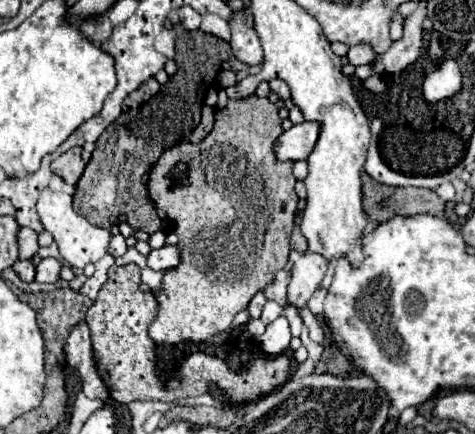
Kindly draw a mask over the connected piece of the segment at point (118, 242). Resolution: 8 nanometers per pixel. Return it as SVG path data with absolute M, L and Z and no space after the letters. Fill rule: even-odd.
M115 234L115 236L111 238L109 246L107 246L107 252L109 252L113 258L119 258L119 256L123 256L123 254L125 254L125 250L127 250L125 238L123 238L121 234Z

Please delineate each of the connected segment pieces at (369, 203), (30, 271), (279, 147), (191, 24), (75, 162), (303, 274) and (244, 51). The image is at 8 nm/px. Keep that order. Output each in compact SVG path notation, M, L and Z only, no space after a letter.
M361 174L363 180L363 210L375 222L385 222L389 216L403 214L431 214L443 218L445 202L425 188L393 188L373 180L369 174Z
M17 260L17 262L13 264L13 270L17 272L17 276L19 276L23 282L33 282L35 266L31 264L31 260Z
M301 122L297 126L291 126L289 130L285 130L273 146L273 152L277 156L277 160L307 160L307 156L311 154L317 136L319 136L319 124L317 122Z
M181 6L181 8L177 10L177 14L179 14L181 24L183 24L187 30L197 30L197 28L199 28L201 16L199 16L191 6Z
M75 146L75 148L67 150L65 154L61 154L59 158L55 158L51 162L51 170L57 176L61 176L67 184L77 184L77 180L81 178L89 158L91 158L89 152L85 152L81 146Z
M307 250L301 260L293 264L291 282L289 282L289 304L297 308L305 306L311 294L319 288L323 276L327 272L327 260L321 254Z
M243 10L233 12L233 16L227 22L231 28L231 42L229 44L231 44L233 54L239 62L255 66L255 64L263 62L263 48L257 42L257 34L253 32L253 28L245 26L243 14L245 14Z

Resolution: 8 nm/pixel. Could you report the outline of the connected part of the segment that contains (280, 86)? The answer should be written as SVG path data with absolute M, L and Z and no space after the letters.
M269 80L269 88L271 88L281 100L289 100L289 98L291 98L289 86L287 86L283 80Z

